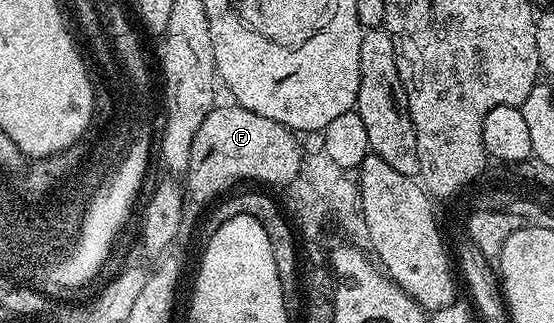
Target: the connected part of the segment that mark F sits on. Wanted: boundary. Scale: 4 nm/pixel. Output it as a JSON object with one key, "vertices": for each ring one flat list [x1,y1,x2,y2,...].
{"vertices":[[214,106,203,118,203,126,199,126,199,134,195,134,195,142,191,142,191,152,187,159,189,166,188,192,197,196,218,196,228,193,232,184,240,180,258,180,261,184,292,185,303,172,303,151,298,133,292,132,279,122,271,122,271,118,263,118,251,110,240,106,221,108]]}

